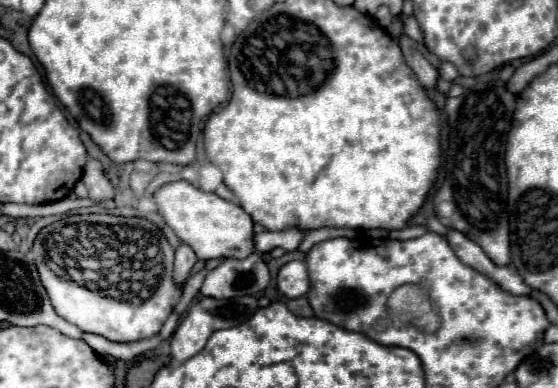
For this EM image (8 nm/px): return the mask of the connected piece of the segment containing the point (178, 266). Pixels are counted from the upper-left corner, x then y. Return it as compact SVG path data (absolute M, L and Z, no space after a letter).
M184 242L176 248L176 260L174 260L174 280L178 284L184 284L188 280L188 274L192 266L196 264L196 254L190 246L184 246Z

